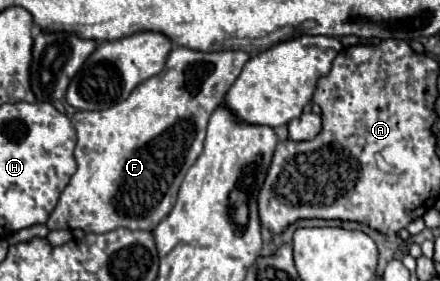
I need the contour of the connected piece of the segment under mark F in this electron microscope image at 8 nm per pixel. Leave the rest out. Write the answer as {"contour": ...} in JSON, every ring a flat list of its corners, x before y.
{"contour":[[173,47,165,69,159,75,143,81,125,101,105,111,77,111,71,117,71,125,77,131,77,171,51,211,47,227,69,231,81,229,85,233,109,233,119,227,131,231,153,231,155,225,173,209,181,181,203,149,207,121,247,61,249,53,245,51,203,53]]}

